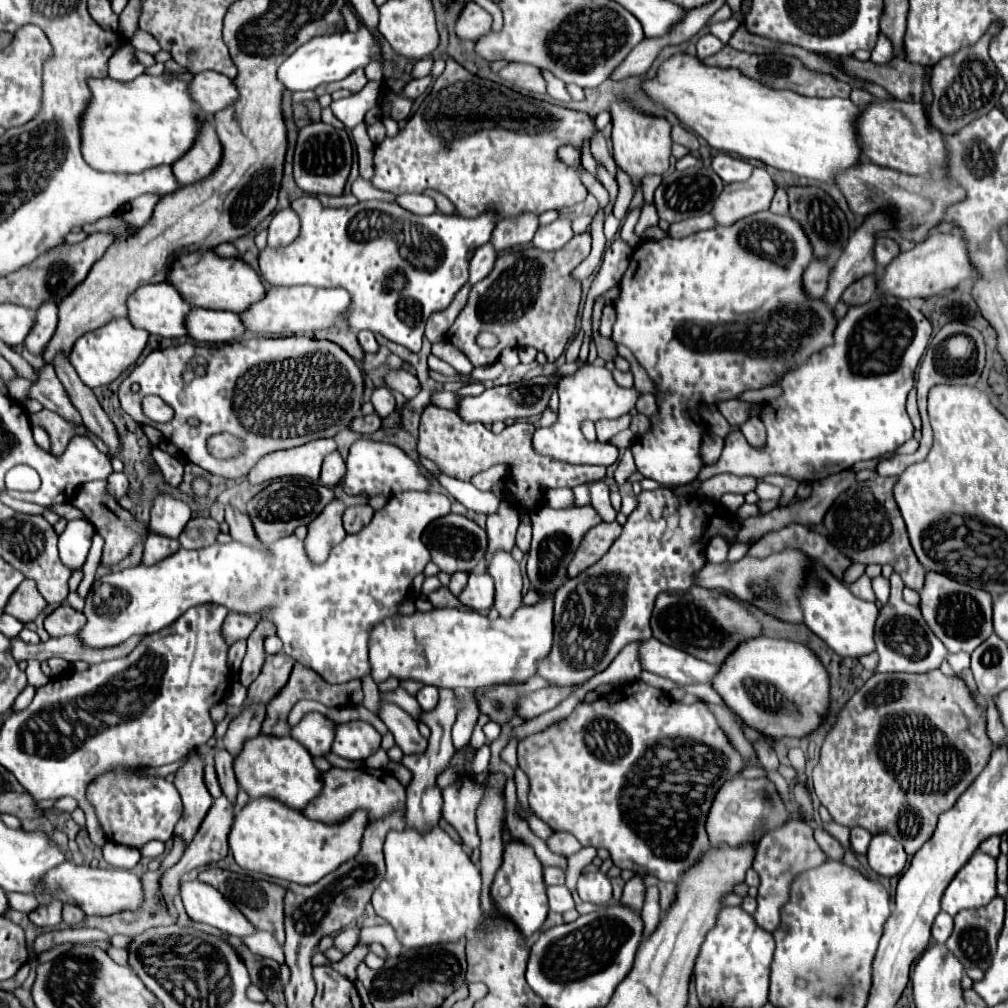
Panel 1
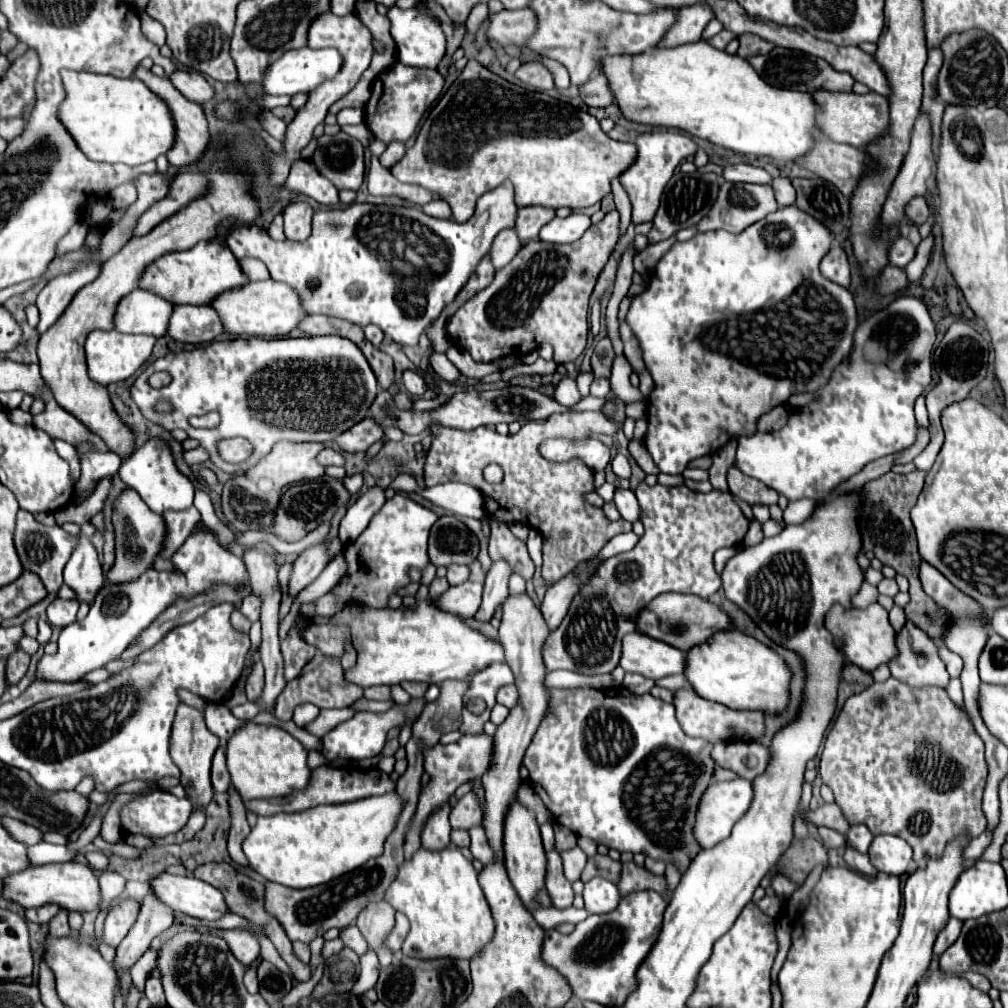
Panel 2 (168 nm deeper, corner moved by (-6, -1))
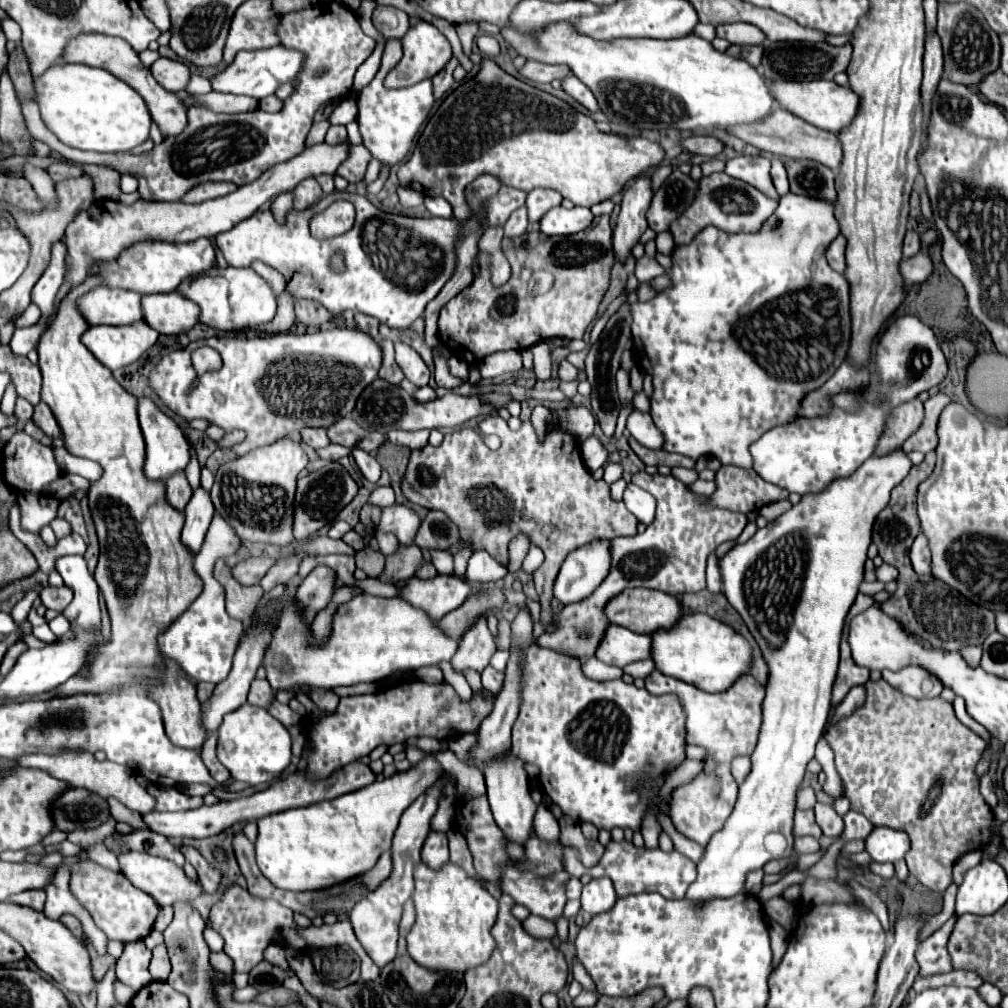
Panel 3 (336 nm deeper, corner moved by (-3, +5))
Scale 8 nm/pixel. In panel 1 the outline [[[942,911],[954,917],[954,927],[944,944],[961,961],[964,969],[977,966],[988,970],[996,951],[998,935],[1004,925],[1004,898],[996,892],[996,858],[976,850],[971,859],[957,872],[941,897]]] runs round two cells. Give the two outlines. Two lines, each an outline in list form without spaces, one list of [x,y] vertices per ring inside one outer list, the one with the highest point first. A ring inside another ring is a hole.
[[[978,849],[951,880],[940,903],[942,911],[955,917],[961,910],[989,904],[996,896],[996,858]]]
[[[998,895],[985,906],[961,910],[956,914],[953,931],[944,944],[953,951],[965,970],[973,968],[973,966],[977,966],[983,971],[989,969],[990,961],[993,959],[994,951],[996,951],[998,935],[1000,935],[1004,925],[1005,911],[1004,898]]]

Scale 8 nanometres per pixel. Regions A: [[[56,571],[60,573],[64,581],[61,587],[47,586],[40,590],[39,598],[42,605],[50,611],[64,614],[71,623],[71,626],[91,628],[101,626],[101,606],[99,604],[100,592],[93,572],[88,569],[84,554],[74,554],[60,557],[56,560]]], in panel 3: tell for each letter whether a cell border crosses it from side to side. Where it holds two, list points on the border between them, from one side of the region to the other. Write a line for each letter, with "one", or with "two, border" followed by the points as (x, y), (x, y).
A: two, border (65, 583), (72, 591), (72, 597), (63, 612)

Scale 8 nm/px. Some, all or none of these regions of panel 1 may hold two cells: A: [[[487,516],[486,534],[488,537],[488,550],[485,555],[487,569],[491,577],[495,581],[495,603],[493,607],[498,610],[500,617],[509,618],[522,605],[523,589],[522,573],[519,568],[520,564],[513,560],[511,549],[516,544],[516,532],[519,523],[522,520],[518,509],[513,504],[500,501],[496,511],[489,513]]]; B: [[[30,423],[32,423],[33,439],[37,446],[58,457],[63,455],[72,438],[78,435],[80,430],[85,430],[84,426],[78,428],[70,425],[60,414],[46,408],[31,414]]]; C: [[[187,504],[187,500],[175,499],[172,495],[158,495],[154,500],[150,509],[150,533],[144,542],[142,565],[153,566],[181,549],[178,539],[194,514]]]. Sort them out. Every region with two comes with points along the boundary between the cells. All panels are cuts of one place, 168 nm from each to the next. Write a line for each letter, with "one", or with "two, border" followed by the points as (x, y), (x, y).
A: two, border (510, 551), (498, 548), (489, 557), (487, 564)
B: two, border (32, 425), (39, 425), (48, 435), (50, 450)
C: two, border (150, 533), (164, 537), (177, 539)

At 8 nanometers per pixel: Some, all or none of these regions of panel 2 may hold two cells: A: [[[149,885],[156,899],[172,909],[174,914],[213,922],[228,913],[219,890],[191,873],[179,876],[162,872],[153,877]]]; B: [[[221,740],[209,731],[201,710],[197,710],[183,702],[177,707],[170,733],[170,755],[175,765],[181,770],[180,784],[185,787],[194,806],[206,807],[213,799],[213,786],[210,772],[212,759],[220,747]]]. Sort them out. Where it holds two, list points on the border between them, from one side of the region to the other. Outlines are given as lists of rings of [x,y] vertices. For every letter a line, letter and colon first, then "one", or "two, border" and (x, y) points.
A: one
B: one

